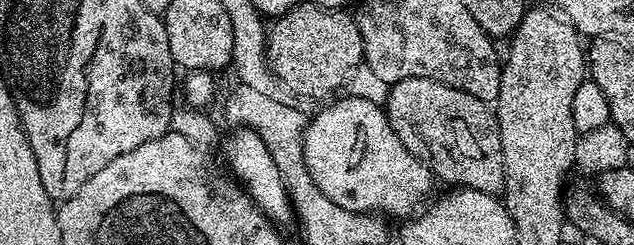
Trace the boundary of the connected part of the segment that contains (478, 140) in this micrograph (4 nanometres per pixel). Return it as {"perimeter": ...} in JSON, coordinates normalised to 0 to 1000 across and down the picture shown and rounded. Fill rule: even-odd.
{"perimeter":[[[653,314],[615,351],[606,457],[621,543],[632,567],[640,608],[680,694],[681,718],[691,735],[694,727],[702,755],[765,780],[767,792],[778,796],[792,784],[795,620],[790,616],[789,518],[770,416],[688,327]]]}

